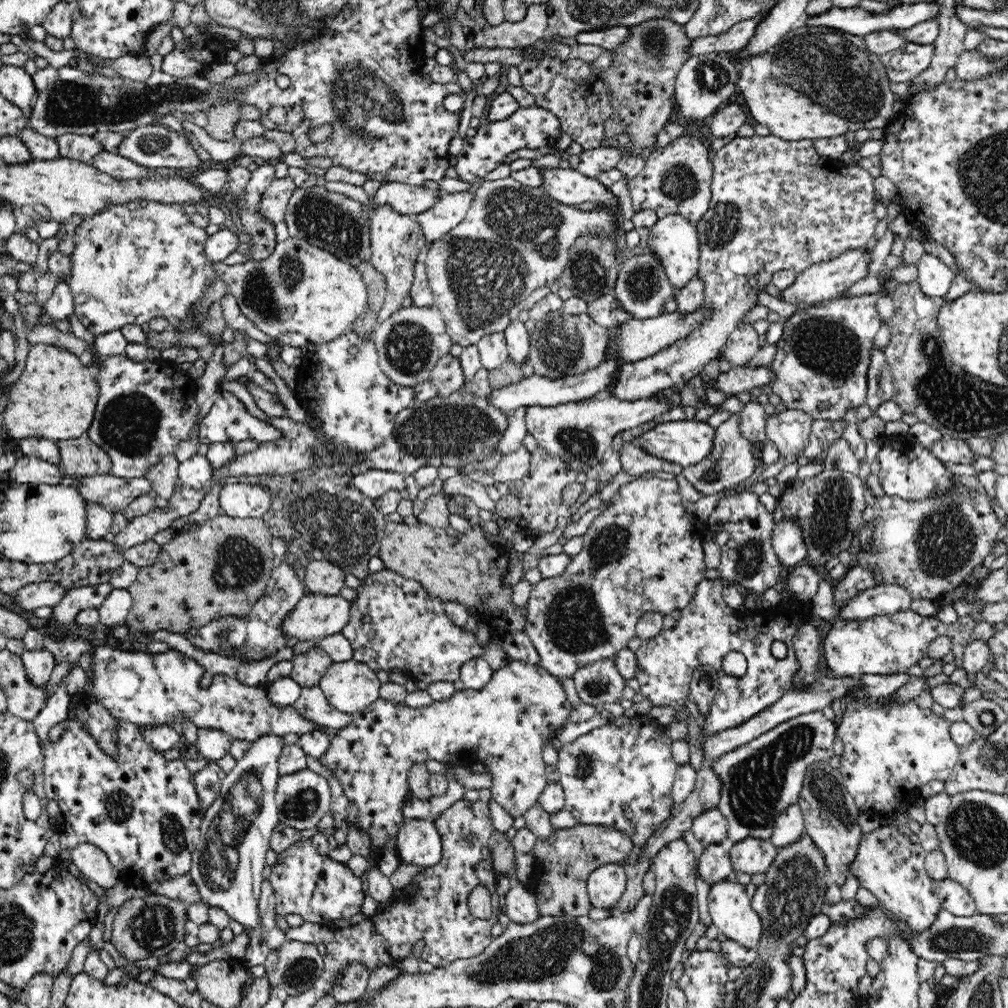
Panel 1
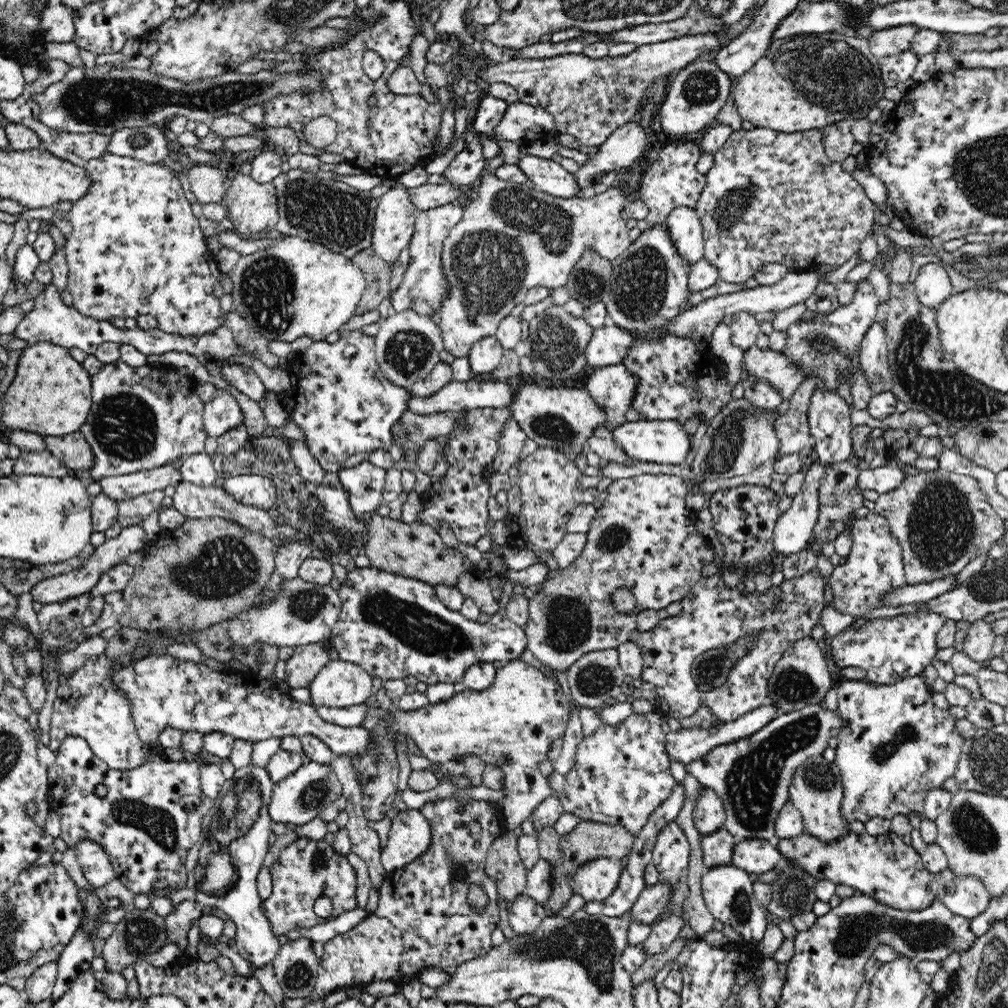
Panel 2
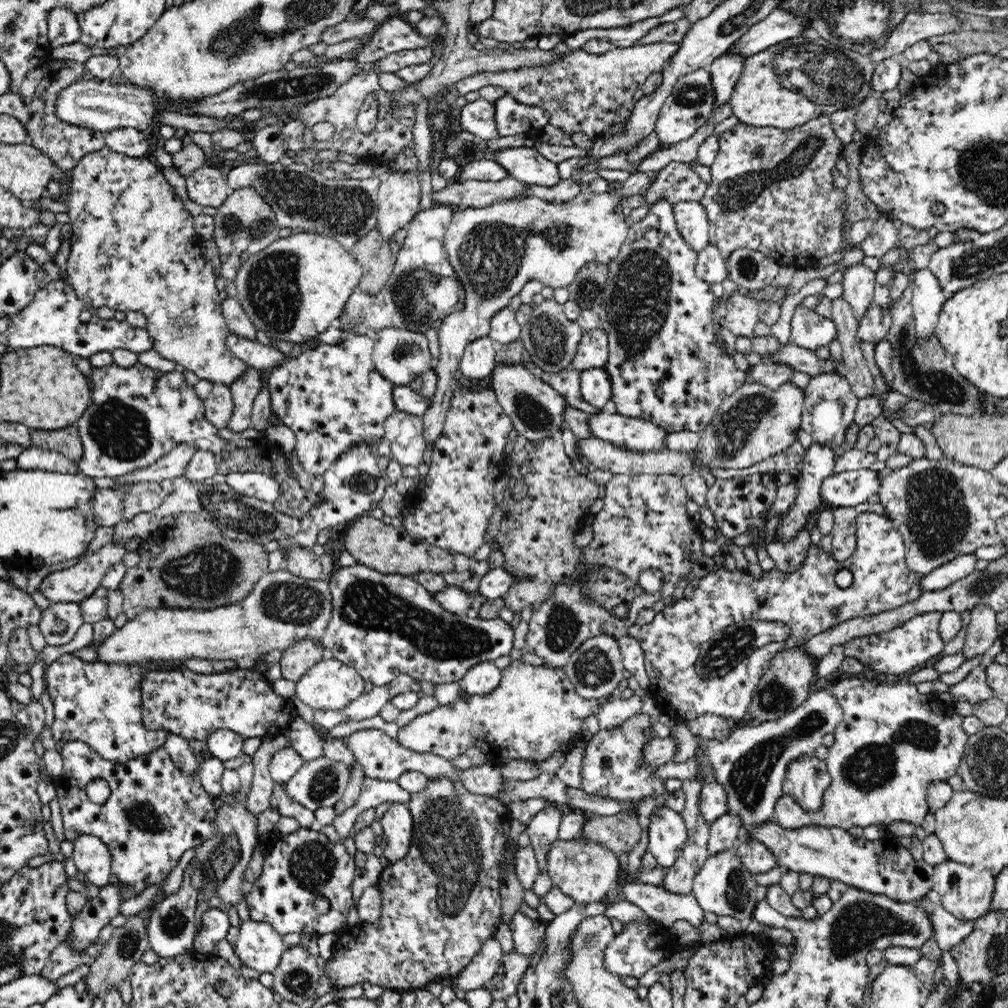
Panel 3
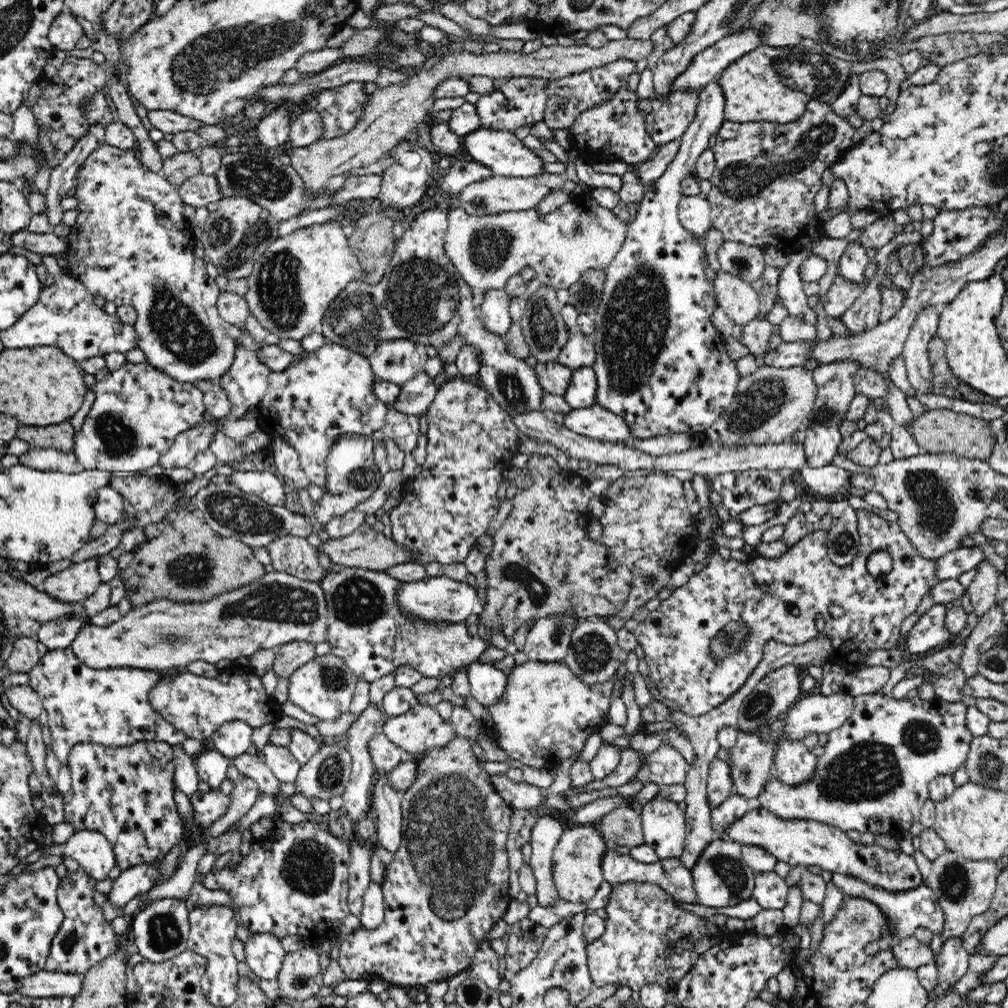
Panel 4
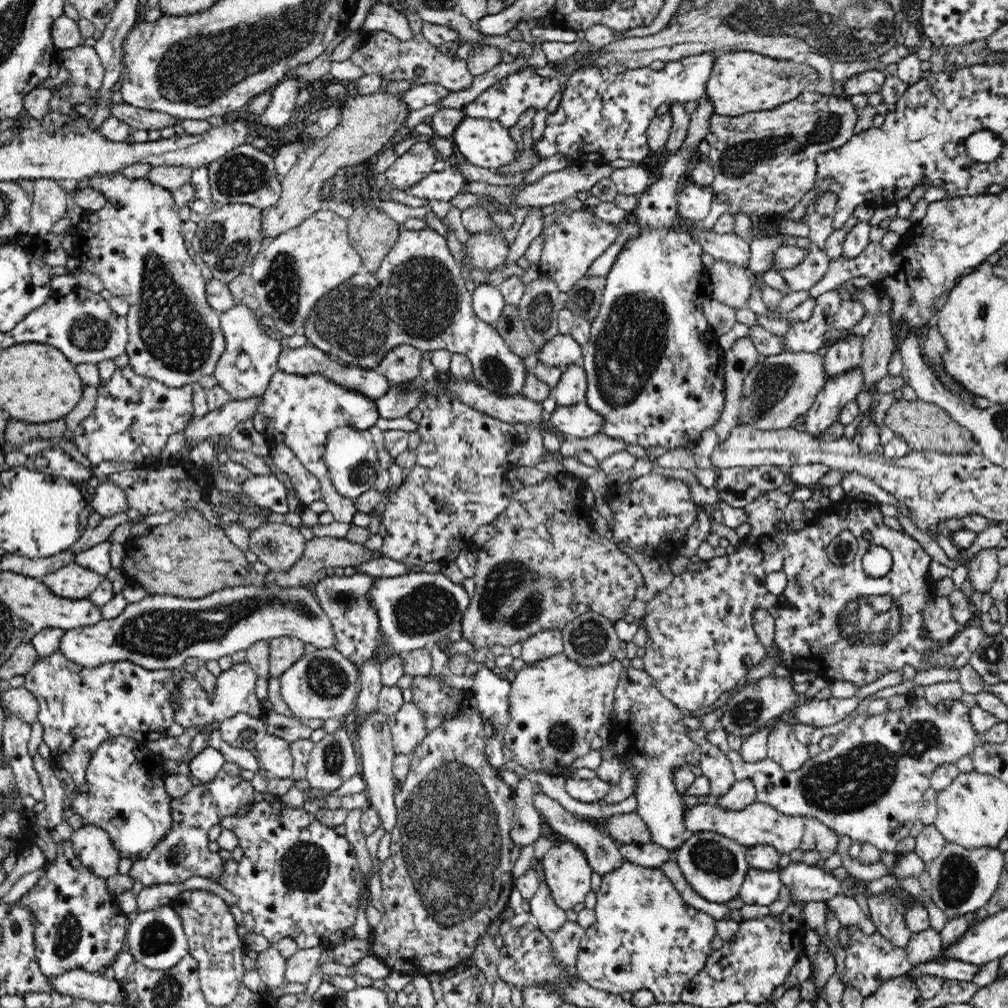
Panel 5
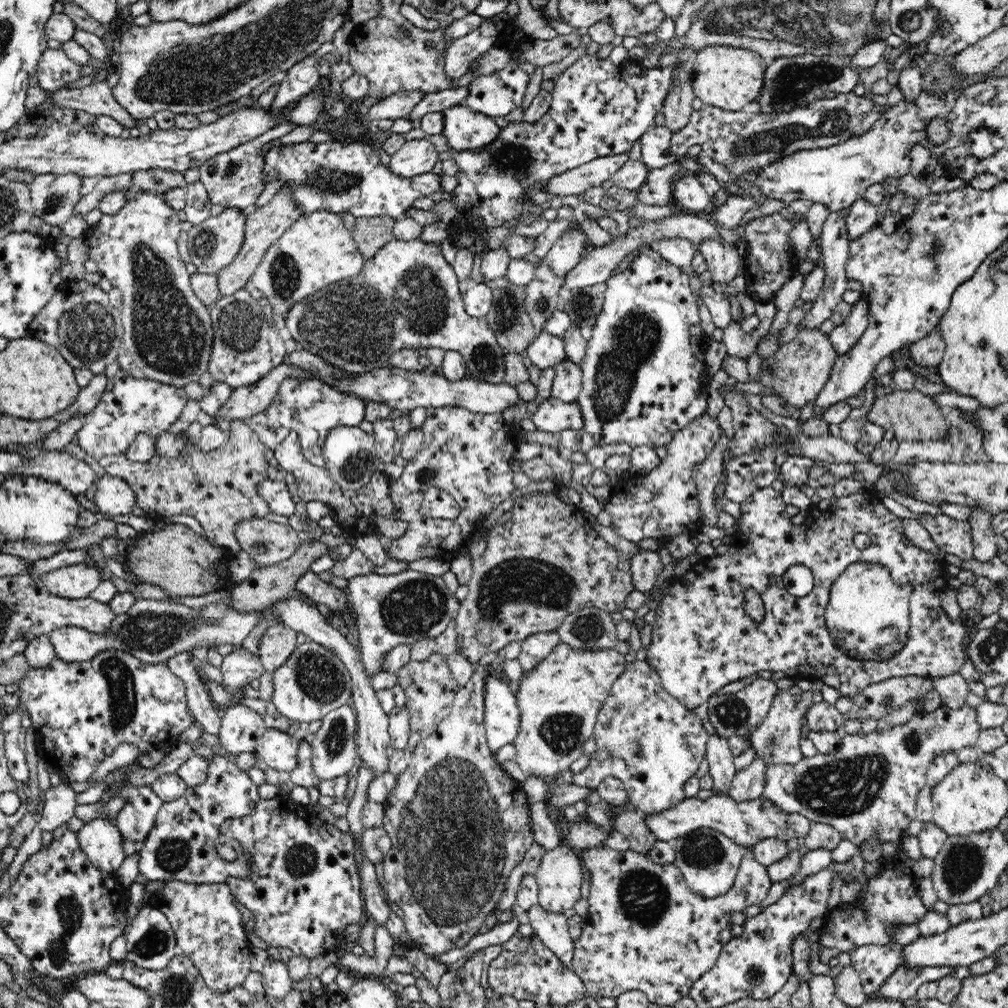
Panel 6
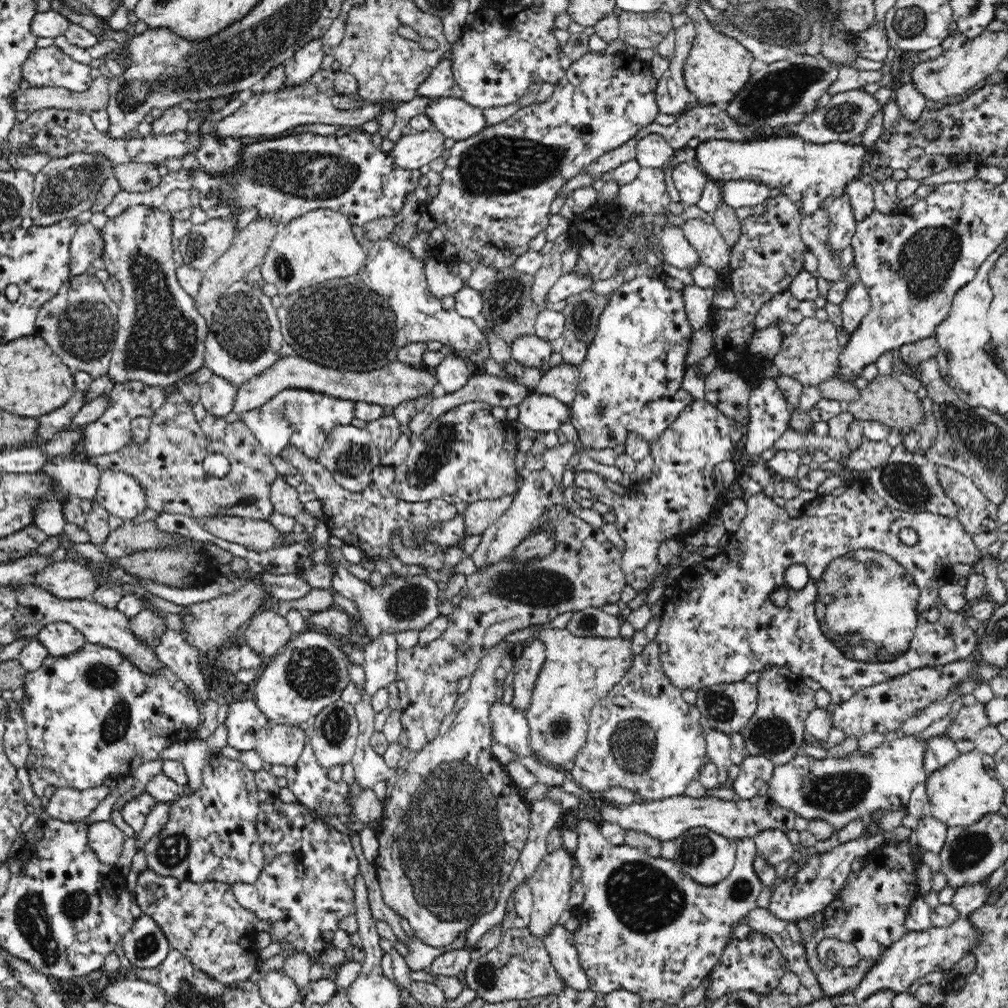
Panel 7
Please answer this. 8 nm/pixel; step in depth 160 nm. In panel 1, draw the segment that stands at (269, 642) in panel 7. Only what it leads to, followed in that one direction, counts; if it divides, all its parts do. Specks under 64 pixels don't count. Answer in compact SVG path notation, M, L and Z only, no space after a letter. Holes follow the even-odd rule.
M318 644L306 654L298 654L291 662L293 668L289 678L301 687L319 686L322 676L333 664L329 655Z

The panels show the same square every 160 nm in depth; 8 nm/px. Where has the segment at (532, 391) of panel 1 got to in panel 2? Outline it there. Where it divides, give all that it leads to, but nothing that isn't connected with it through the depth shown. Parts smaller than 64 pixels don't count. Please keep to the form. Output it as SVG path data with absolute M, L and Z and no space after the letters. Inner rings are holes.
M453 378L450 382L446 383L432 396L426 396L422 398L421 396L414 396L410 393L408 400L406 400L406 408L408 411L418 415L431 415L434 413L454 413L458 410L465 408L470 410L470 408L508 408L510 402L512 402L512 394L514 394L516 388L508 386L504 383L504 378L493 380L491 378L472 378L467 381L456 381Z

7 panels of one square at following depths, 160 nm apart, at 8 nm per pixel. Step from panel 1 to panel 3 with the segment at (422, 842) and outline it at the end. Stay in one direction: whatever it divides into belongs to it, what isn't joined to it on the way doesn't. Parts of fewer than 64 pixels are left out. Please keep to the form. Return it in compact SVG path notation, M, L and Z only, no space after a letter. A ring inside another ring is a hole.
M390 802L388 810L384 812L380 820L383 834L388 842L383 852L384 858L391 862L398 861L406 856L410 838L412 838L412 813L408 810L406 803Z

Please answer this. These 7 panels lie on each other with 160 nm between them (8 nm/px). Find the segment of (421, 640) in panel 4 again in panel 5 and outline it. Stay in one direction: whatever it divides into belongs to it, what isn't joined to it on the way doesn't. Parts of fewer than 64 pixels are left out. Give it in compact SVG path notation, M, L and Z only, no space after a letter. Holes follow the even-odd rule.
M364 573L316 577L314 580L314 592L316 592L317 601L326 611L332 627L336 631L336 641L338 641L336 650L348 658L357 669L360 669L375 656L375 651L381 644L378 615L366 599L366 594L370 592L370 588L372 588L372 577Z

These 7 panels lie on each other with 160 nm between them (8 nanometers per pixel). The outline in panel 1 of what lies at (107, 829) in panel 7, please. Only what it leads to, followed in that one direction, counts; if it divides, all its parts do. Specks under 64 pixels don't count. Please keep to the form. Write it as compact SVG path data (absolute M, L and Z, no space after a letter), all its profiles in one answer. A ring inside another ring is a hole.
M78 844L71 849L69 858L82 871L83 876L100 884L104 889L112 888L121 881L120 872L112 866L106 853L94 844Z

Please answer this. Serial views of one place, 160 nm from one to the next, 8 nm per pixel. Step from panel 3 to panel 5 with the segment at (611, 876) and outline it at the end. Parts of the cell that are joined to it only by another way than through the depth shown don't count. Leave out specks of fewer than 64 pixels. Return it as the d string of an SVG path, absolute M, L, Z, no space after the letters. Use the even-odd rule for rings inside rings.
M570 841L554 845L540 863L544 881L556 905L566 911L584 902L584 897L591 891L590 878L593 870L582 850Z

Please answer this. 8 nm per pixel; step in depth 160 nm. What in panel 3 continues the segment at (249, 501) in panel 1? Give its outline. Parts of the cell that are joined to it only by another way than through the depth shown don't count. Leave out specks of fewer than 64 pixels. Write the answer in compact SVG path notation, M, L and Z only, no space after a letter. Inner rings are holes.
M259 472L230 473L226 484L243 496L254 496L258 500L273 503L281 493L275 478Z

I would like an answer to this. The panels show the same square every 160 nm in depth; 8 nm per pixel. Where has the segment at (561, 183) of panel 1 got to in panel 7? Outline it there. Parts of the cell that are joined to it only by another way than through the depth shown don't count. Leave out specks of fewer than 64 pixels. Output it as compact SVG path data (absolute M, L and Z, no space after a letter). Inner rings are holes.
M450 94L431 99L423 113L430 119L433 128L456 141L466 140L486 126L482 109Z

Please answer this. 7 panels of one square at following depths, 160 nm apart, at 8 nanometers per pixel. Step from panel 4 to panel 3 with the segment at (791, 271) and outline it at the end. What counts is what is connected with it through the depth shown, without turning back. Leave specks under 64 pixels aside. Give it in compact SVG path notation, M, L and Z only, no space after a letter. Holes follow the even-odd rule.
M802 303L794 310L790 338L794 344L816 350L827 346L834 338L837 338L836 325L830 318L824 318L814 309L802 306Z

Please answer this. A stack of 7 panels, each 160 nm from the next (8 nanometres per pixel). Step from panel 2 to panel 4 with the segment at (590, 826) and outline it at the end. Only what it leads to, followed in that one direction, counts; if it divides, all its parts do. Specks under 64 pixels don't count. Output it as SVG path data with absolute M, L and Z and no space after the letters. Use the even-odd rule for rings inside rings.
M622 806L611 810L599 821L603 838L611 845L638 846L645 842L641 814L630 806Z

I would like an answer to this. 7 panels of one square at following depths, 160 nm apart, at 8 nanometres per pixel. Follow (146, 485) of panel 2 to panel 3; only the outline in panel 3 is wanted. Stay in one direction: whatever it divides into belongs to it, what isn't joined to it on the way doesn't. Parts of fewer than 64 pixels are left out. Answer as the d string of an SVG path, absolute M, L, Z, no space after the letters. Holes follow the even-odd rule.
M181 443L174 446L170 452L166 452L162 458L150 464L150 466L129 472L124 476L117 477L114 489L120 488L123 482L160 482L160 480L183 477L187 464L192 460L196 447L190 443Z

